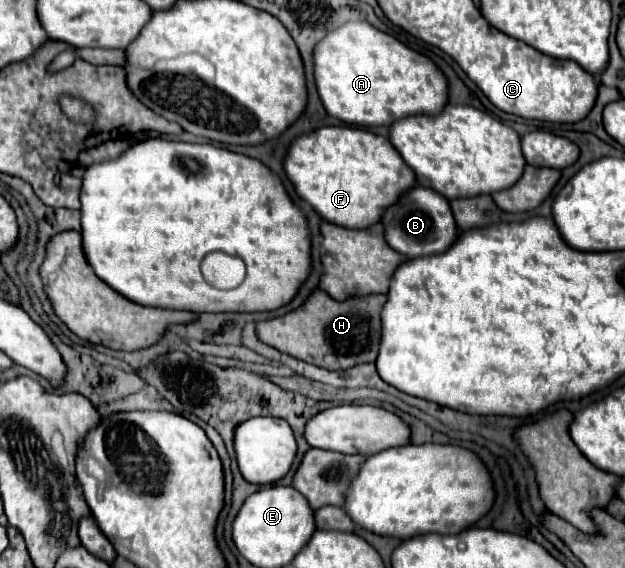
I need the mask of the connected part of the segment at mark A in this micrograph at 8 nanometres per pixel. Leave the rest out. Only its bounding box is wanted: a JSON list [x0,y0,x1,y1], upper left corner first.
[313,21,449,127]

